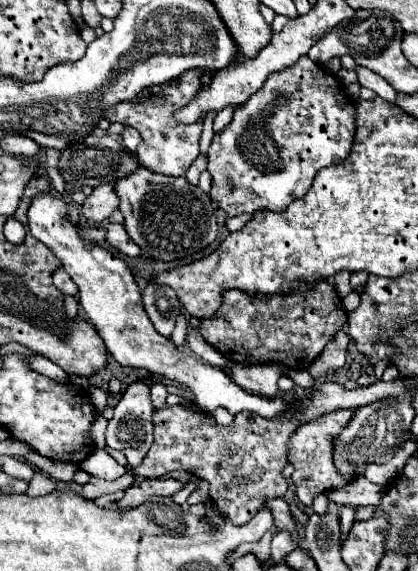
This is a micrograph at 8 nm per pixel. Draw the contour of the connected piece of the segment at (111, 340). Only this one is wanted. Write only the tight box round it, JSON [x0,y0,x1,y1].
[28,191,274,417]

